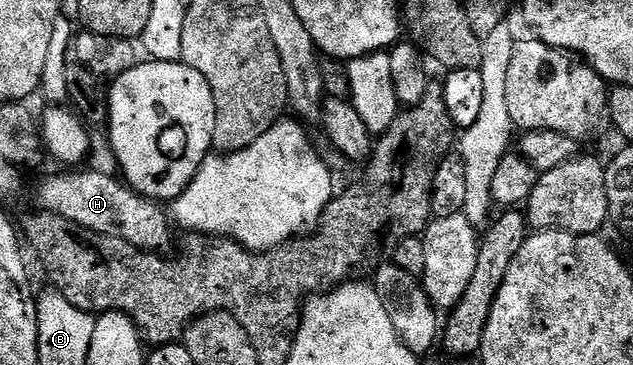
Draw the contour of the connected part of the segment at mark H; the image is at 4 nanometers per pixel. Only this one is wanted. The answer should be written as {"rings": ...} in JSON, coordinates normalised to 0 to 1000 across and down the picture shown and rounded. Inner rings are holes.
{"rings":[[[133,460],[128,477],[101,474],[107,477],[79,479],[58,515],[62,573],[79,575],[142,636],[199,658],[220,685],[246,690],[259,679],[253,674],[262,671],[270,658],[273,611],[269,605],[267,578],[261,567],[258,575],[248,545],[235,542],[232,532],[220,532],[201,496],[188,485],[175,488],[142,460]]]}

